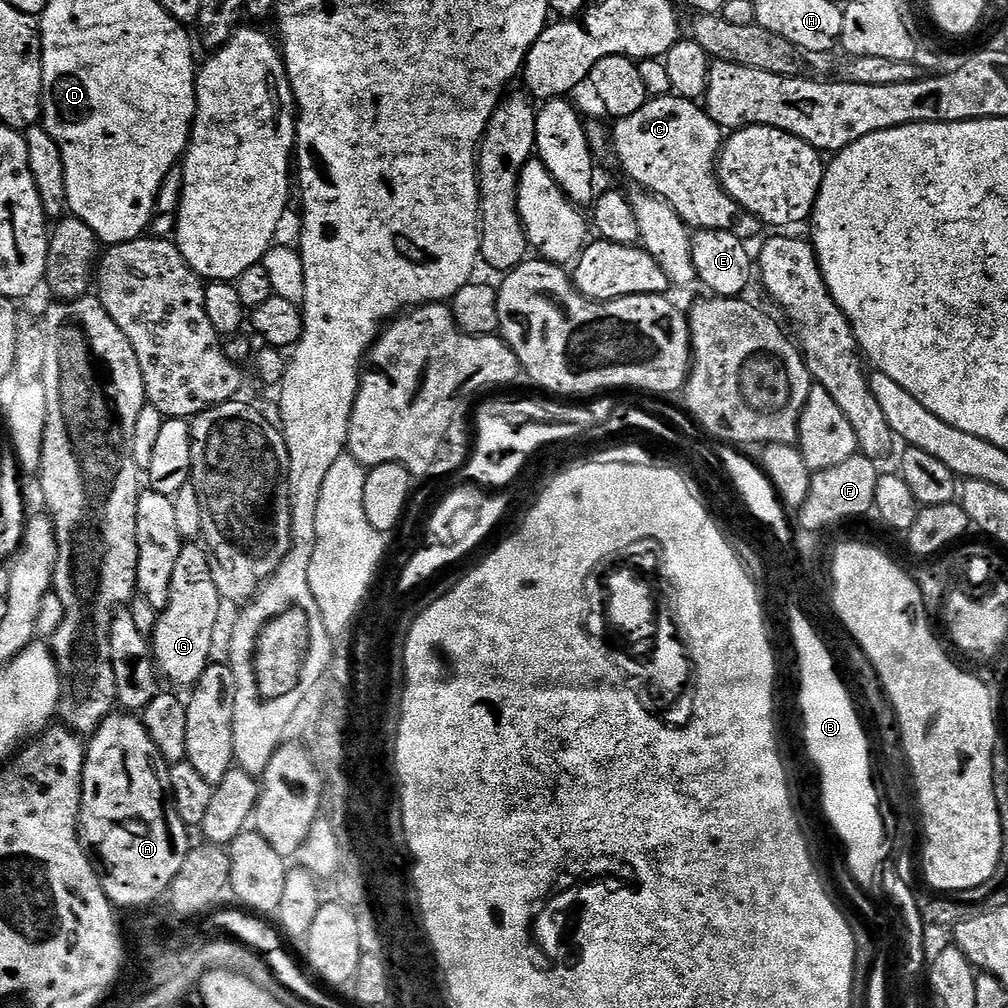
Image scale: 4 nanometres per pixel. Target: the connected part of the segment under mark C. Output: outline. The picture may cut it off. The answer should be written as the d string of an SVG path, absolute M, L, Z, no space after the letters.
M675 94L649 99L638 114L621 116L615 121L616 129L610 132L610 144L616 148L616 160L620 168L633 180L633 185L659 196L676 211L685 225L692 230L718 230L729 232L745 242L762 231L758 217L730 198L718 175L718 153L722 147L722 129L710 119L707 111L695 100L685 100Z

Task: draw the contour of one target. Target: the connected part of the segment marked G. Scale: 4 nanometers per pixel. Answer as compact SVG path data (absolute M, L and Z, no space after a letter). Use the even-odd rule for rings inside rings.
M196 542L185 543L171 575L168 604L157 617L150 638L152 658L159 670L178 686L193 687L200 680L213 657L213 630L222 597L213 578L211 557Z

